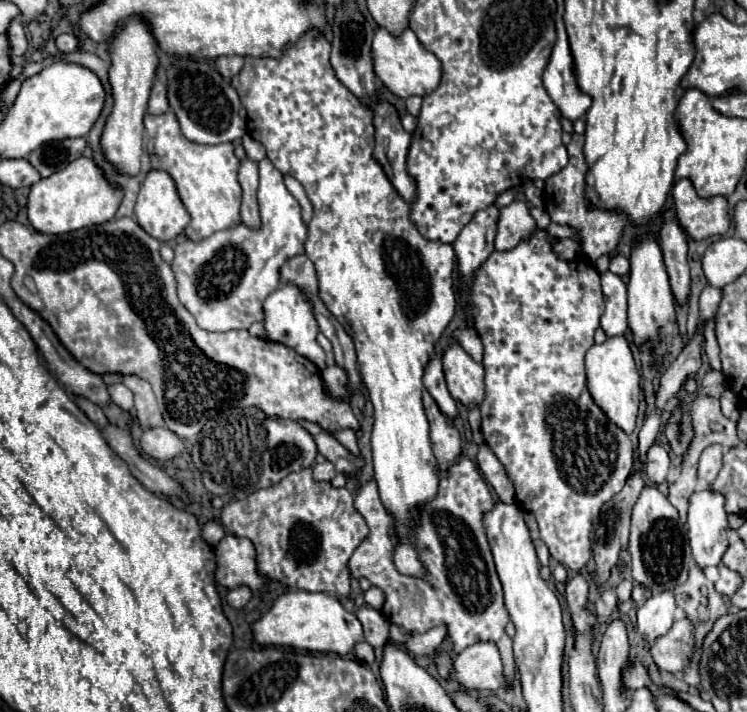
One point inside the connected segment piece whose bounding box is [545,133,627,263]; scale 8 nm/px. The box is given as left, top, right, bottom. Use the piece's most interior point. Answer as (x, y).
(599, 233)

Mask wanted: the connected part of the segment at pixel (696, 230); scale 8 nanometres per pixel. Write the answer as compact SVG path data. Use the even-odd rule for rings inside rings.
M679 179L673 187L673 207L677 223L693 241L723 235L729 229L725 197L701 199L689 179Z

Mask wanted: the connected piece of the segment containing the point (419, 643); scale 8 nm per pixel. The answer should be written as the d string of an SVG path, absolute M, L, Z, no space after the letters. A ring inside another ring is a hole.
M441 623L441 625L433 627L433 629L429 629L427 633L421 633L421 635L411 637L411 639L405 643L405 647L407 647L411 653L415 653L415 655L431 655L431 653L443 643L445 637L447 637L447 625Z

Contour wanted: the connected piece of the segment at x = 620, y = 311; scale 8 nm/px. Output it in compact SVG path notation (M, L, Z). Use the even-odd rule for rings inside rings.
M611 271L601 273L601 287L605 297L605 313L601 317L601 329L607 337L623 335L627 331L627 285Z

